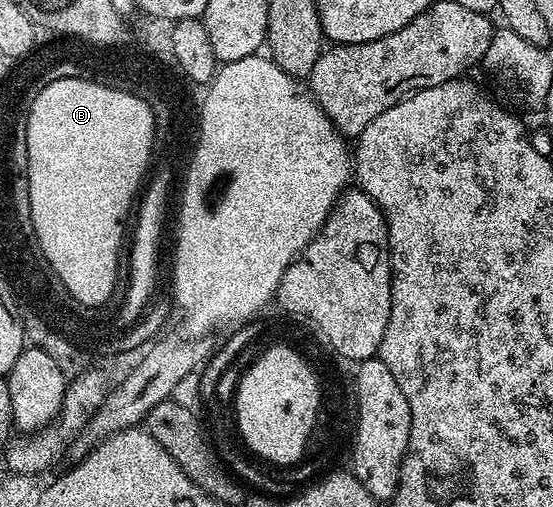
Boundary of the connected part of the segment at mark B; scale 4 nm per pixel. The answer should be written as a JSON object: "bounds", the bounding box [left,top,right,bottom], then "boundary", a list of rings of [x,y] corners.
{"bounds":[26,78,156,310],"boundary":[[[84,78],[58,79],[38,91],[29,109],[26,143],[30,215],[33,217],[36,241],[58,279],[65,284],[66,291],[91,309],[99,310],[100,305],[107,306],[112,300],[118,255],[125,244],[124,216],[132,200],[133,205],[137,200],[155,141],[156,125],[152,109],[136,91],[102,86]]]}

